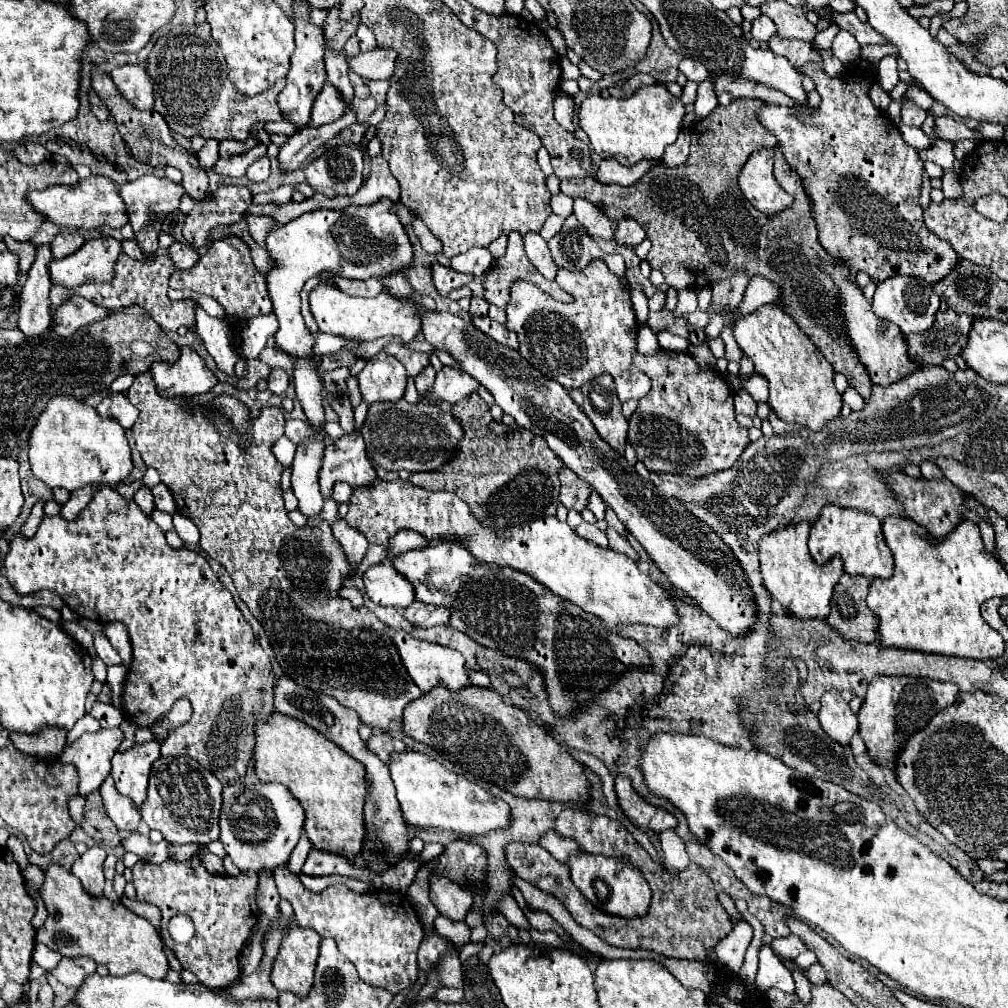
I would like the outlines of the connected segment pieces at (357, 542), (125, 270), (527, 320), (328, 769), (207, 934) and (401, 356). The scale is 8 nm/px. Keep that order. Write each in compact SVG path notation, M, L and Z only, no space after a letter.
M339 519L335 525L333 525L333 537L339 541L339 545L343 547L345 551L345 557L349 561L349 573L345 575L345 581L353 579L365 553L367 553L367 547L369 547L369 541L365 539L363 533L359 533L357 529L349 527L343 519Z
M125 253L121 255L121 261L117 261L117 273L113 275L113 281L109 285L93 285L85 283L73 289L73 293L85 297L87 301L93 301L95 305L107 307L107 309L121 309L127 305L139 305L143 307L161 329L165 331L177 331L179 327L193 327L195 325L195 307L197 303L193 299L183 299L183 301L169 301L167 299L167 283L169 275L175 271L173 261L169 261L167 255L151 255L145 261L137 261L127 257Z
M593 261L581 271L559 269L557 281L563 289L571 289L575 299L561 303L529 281L515 281L509 289L509 305L505 307L505 327L519 337L519 353L545 377L561 383L565 389L577 389L597 375L609 373L615 387L621 389L621 401L641 399L649 393L651 381L637 371L631 357L637 351L637 317L629 293L603 261Z
M273 713L267 723L259 723L255 743L255 773L265 783L281 783L305 809L305 833L313 847L337 853L343 857L357 857L365 839L363 805L369 795L365 767L333 745L325 735L309 725Z
M193 857L189 861L173 861L167 859L161 865L151 865L145 861L139 861L133 865L133 885L137 891L137 901L145 901L151 905L157 905L161 911L161 929L167 929L167 923L173 915L187 915L193 919L195 923L195 935L187 945L179 945L179 943L167 943L171 947L171 951L175 953L175 957L179 959L179 963L183 965L183 969L189 969L191 973L197 975L197 979L213 989L225 989L229 987L237 977L239 977L239 951L243 949L243 945L247 943L247 939L251 937L251 931L257 923L259 917L259 909L257 909L257 901L255 901L255 893L257 893L257 873L255 871L241 871L239 875L211 875L203 865L199 857Z
M387 343L387 345L383 347L383 351L389 353L389 355L393 355L393 357L407 369L407 373L409 373L411 377L419 375L419 373L427 367L427 363L429 363L429 355L427 355L427 353L415 351L415 349L411 349L409 345Z

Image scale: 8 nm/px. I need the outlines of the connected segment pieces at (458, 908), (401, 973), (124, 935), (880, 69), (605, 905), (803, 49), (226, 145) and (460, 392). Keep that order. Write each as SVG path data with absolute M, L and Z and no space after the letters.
M433 877L431 879L431 901L437 907L437 911L451 921L465 921L467 913L473 907L473 897L469 897L467 891L463 891L459 885L451 883L445 877Z
M285 865L275 869L273 879L281 899L287 899L293 905L297 925L315 929L321 937L333 937L341 955L357 967L357 973L365 983L383 987L395 995L417 981L417 949L425 933L407 895L381 889L353 893L347 885L335 883L324 889L319 899L319 895L305 889L299 877Z
M49 865L45 871L41 897L49 917L45 925L37 929L37 941L65 957L91 957L95 963L103 963L111 975L139 971L151 979L165 979L169 961L157 929L147 919L125 909L121 903L111 903L107 897L91 897L85 893L77 877L61 865Z
M883 57L877 65L877 73L879 73L879 85L885 93L891 93L893 87L899 83L897 77L897 61L895 57Z
M571 855L567 861L571 869L571 881L597 909L617 917L645 917L649 911L651 889L639 869L629 863L621 863L617 857L605 855Z
M771 37L769 39L769 49L785 59L789 59L793 63L795 69L803 67L805 63L813 61L819 67L823 67L823 59L819 57L819 53L811 47L811 43L807 41L799 41L799 39L783 39L783 37Z
M219 141L219 157L229 159L233 155L241 155L241 153L249 151L255 145L257 145L255 141L245 141L245 143L239 143L239 141Z
M443 367L435 375L433 387L427 393L421 395L421 403L429 403L433 399L447 401L447 403L457 403L457 401L469 397L477 389L479 389L479 383L473 377L469 377L467 373L461 375L457 369Z

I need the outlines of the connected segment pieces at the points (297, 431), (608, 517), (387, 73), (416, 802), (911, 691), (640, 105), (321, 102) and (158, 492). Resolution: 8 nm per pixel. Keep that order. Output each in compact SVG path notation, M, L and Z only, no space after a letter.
M291 419L291 421L285 421L285 435L287 435L293 443L299 443L299 441L303 441L305 437L315 435L315 431L311 431L311 429L309 429L307 421Z
M610 507L606 508L605 520L607 521L608 525L614 527L618 533L623 535L623 537L627 537L628 534L627 529L625 528L623 523L621 523L616 513Z
M373 49L369 53L347 55L347 65L363 79L389 79L393 75L393 63L397 59L395 51L387 49Z
M415 751L393 753L389 771L397 787L403 819L413 827L439 827L467 837L481 837L511 825L511 809L503 799L491 795L487 789L471 783L463 775L447 771L429 755Z
M875 677L869 683L867 695L859 711L859 735L863 737L869 757L889 769L895 775L895 761L907 739L921 731L933 715L951 705L959 689L953 683L941 683L933 679L917 677Z
M663 83L641 87L629 99L587 95L579 105L579 127L587 133L593 151L613 157L621 165L635 165L643 159L661 159L667 145L675 143L685 115L685 105L673 97Z
M325 83L325 89L321 89L321 93L317 95L317 101L313 103L313 113L311 113L309 125L317 127L317 125L333 123L343 113L345 113L345 103L337 95L337 89L333 89L333 85Z
M159 483L155 489L151 489L151 493L155 495L155 505L159 511L165 511L171 515L175 513L175 501L173 501L173 495L169 493L169 487Z

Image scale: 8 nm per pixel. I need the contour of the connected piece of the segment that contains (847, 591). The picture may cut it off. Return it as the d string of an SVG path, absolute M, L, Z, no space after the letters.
M847 573L835 587L827 623L845 639L873 643L877 637L877 617L865 605L867 589L869 581L865 577L849 577Z

